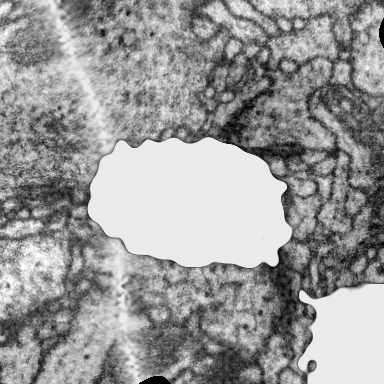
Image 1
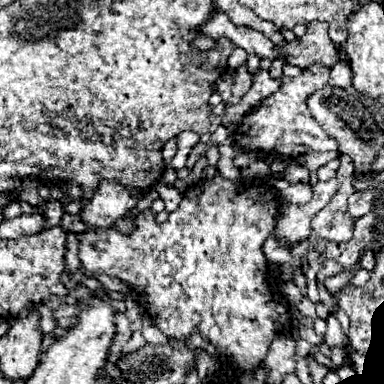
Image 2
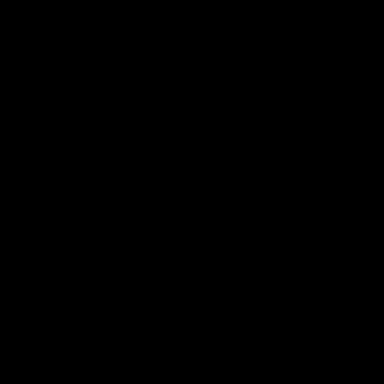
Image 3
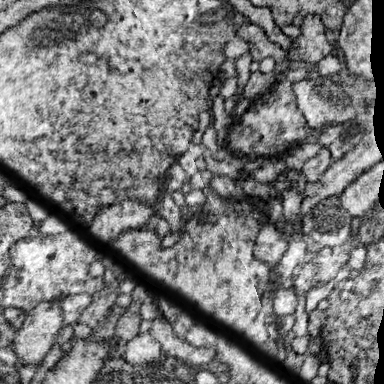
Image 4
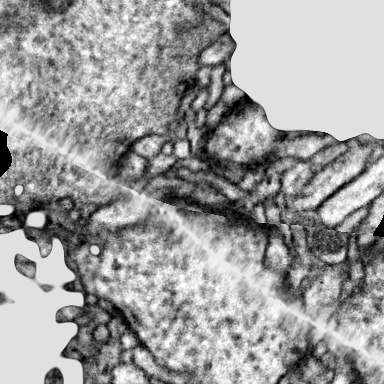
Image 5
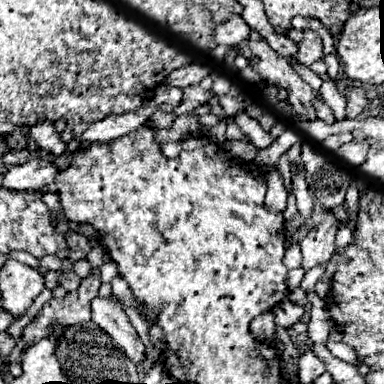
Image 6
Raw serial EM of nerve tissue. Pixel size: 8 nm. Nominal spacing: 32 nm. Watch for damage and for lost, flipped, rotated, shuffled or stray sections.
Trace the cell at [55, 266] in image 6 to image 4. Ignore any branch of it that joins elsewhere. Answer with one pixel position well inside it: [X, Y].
[72, 308]

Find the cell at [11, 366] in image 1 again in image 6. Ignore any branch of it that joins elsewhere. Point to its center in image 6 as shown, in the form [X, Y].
[18, 284]

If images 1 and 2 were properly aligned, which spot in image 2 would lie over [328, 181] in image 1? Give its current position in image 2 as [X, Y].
[329, 186]

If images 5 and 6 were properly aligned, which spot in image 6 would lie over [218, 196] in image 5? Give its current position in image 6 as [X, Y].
[246, 144]

